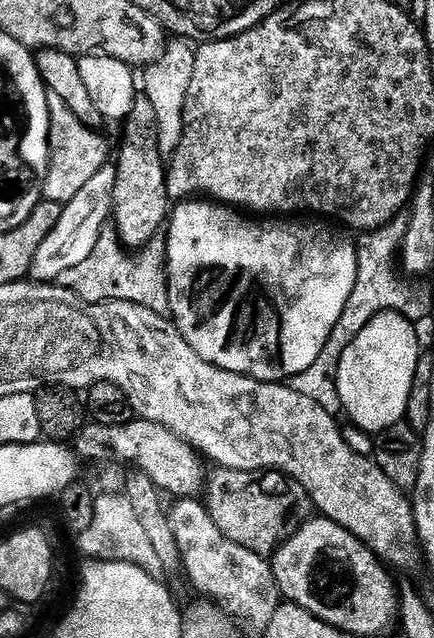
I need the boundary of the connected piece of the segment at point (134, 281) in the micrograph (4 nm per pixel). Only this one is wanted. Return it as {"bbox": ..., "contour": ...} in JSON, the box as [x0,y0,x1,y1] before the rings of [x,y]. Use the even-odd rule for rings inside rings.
{"bbox":[65,226,169,316],"contour":[[[105,226],[98,234],[98,241],[90,255],[73,272],[65,276],[65,285],[73,284],[70,292],[74,292],[80,300],[87,304],[104,304],[106,300],[126,300],[139,306],[147,306],[147,310],[155,310],[155,314],[165,316],[169,310],[169,282],[164,259],[155,254],[145,254],[142,248],[130,250],[117,236],[116,227]]]}

